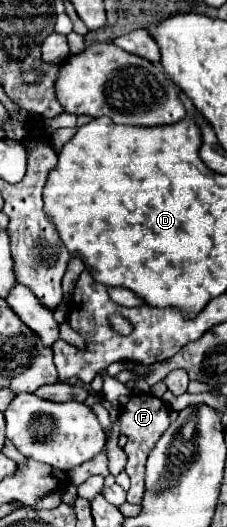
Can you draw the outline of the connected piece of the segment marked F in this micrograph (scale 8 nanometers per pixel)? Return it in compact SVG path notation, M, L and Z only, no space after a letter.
M135 392L127 404L121 406L121 416L119 416L119 434L127 436L127 444L125 444L125 454L127 454L127 464L125 464L125 472L131 478L131 488L127 492L127 502L131 504L139 504L145 492L143 486L143 466L147 460L147 454L153 450L155 442L161 438L161 434L167 430L169 426L169 406L159 400L153 394L141 394Z

